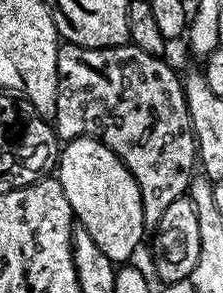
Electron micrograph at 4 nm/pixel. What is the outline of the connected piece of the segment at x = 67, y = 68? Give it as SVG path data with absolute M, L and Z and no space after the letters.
M62 42L57 48L58 140L89 135L111 148L139 185L149 229L156 229L168 207L188 192L195 178L193 166L199 163L185 89L165 61L132 45L80 47Z

